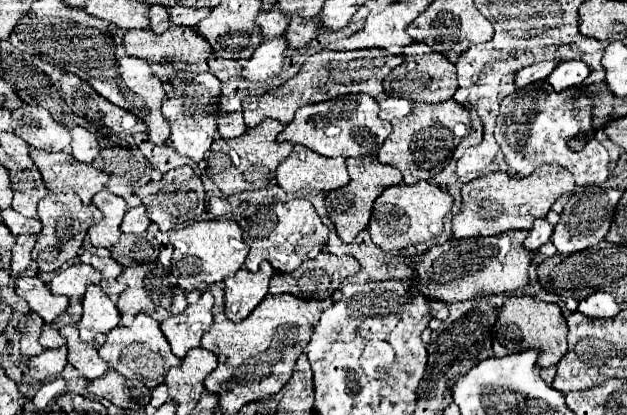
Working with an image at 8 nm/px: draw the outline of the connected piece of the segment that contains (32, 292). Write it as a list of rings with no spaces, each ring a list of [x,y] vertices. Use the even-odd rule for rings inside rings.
[[[20,276],[16,278],[16,294],[22,296],[32,312],[40,314],[44,322],[54,322],[56,316],[66,312],[70,300],[66,296],[56,296],[38,276]]]

